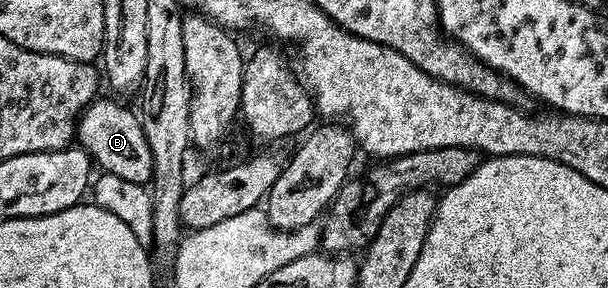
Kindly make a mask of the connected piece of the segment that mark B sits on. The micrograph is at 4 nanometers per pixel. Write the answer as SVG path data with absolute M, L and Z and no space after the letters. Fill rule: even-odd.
M101 99L86 104L77 117L76 143L89 153L101 172L110 172L126 182L148 185L153 179L153 159L151 146L147 146L147 134L143 134L140 115L113 100Z

